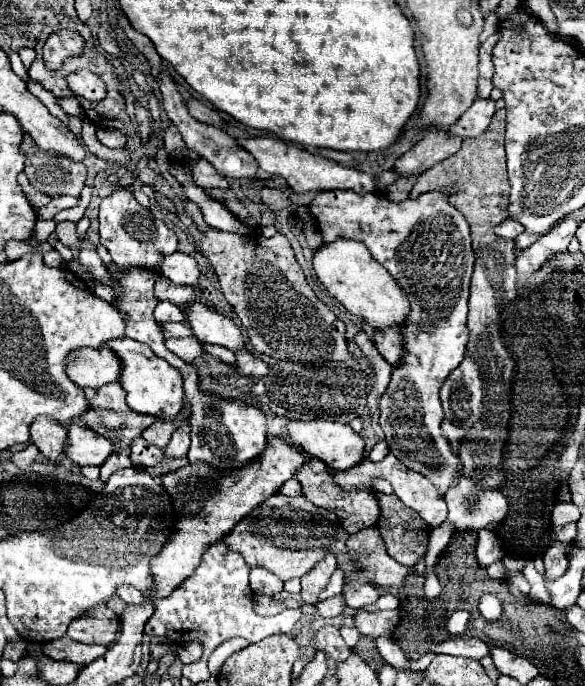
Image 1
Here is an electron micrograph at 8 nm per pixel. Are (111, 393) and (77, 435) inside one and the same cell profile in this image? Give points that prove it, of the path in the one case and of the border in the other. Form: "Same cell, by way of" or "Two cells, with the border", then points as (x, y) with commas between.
Two cells, with the border (80, 420), (83, 425), (87, 426), (87, 429), (95, 430), (102, 436), (110, 437), (114, 444), (116, 444), (114, 453), (100, 467)

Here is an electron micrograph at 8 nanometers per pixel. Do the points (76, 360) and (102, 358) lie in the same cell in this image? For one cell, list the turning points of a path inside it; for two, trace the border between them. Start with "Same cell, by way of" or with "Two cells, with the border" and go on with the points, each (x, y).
Same cell, by way of (90, 369)

